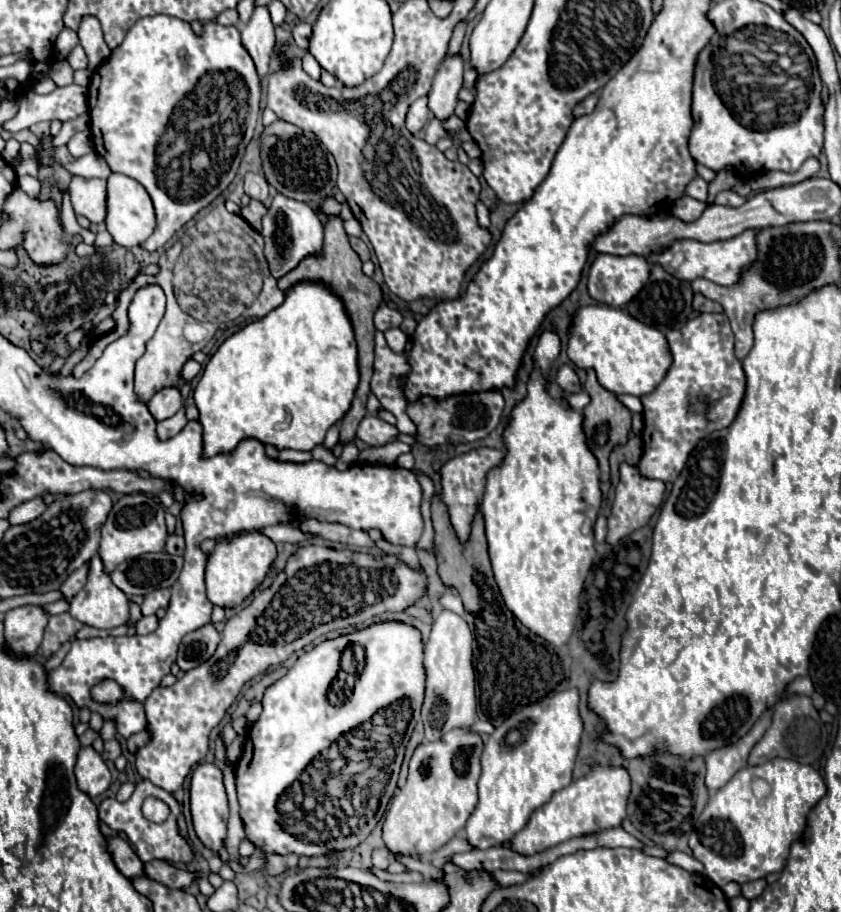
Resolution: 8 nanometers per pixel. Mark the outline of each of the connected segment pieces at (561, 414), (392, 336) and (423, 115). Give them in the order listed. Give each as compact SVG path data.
M546 330L536 346L536 370L528 382L528 396L512 410L512 420L504 430L506 458L500 468L488 474L486 494L482 500L482 516L486 522L488 554L492 572L504 604L528 630L544 638L552 646L564 646L572 636L574 622L580 614L580 594L584 578L596 556L594 522L602 504L598 462L586 446L582 432L582 416L572 408L564 408L560 400L552 400L544 388L544 378L560 352L560 338Z
M390 328L390 330L386 330L384 332L384 338L386 338L386 342L388 342L388 346L390 346L390 350L392 352L404 352L404 346L406 346L406 342L408 342L408 336L400 330L400 328Z
M422 96L422 98L418 98L412 106L410 106L410 110L408 110L408 116L406 116L406 128L414 134L414 136L418 136L420 134L420 130L428 124L428 120L430 120L430 110L428 110L428 98L426 96Z

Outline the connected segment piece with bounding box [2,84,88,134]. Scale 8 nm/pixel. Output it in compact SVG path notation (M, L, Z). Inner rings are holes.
M70 84L64 88L56 88L54 92L40 96L36 92L26 92L20 102L18 114L4 122L2 128L6 132L18 132L41 121L76 120L78 116L88 112L88 88L80 84Z

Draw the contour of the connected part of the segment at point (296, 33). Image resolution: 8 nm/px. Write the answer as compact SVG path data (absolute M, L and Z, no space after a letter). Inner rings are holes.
M300 22L300 24L292 30L292 36L294 36L294 42L296 42L302 50L308 50L308 44L310 44L310 38L312 38L312 26L306 24L306 22Z

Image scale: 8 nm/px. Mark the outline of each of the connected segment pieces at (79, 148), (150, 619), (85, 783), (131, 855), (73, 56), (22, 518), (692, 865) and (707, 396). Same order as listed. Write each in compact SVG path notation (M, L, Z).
M78 132L78 134L68 142L68 150L70 150L70 154L72 154L74 158L92 152L92 136L90 136L90 132Z
M144 616L138 624L136 624L136 632L138 634L150 634L158 628L158 618L156 616Z
M92 746L80 750L74 774L76 774L78 788L90 798L100 796L110 786L110 770L106 768L100 754L92 750Z
M110 836L110 838L106 838L106 842L108 842L108 852L110 852L114 864L126 878L134 878L134 876L142 874L144 864L126 840L122 840L120 836Z
M76 46L76 48L70 52L68 62L70 62L70 66L72 66L74 70L84 70L84 68L88 66L88 58L86 58L86 54L84 54L84 50L82 50L80 46Z
M32 498L28 502L22 502L20 506L16 506L8 518L8 522L12 526L20 526L20 524L26 524L26 522L32 522L36 520L42 512L46 510L42 498Z
M678 850L668 852L664 860L666 860L668 864L680 866L680 868L684 868L684 870L688 870L688 872L702 872L702 870L704 870L704 866L702 866L696 858L688 856L688 854L684 854L684 852L678 852Z
M700 314L698 318L690 320L684 328L668 332L666 340L668 340L668 348L672 354L672 366L668 368L664 380L650 394L644 394L640 398L644 406L642 438L650 442L644 442L644 452L636 468L640 470L644 478L674 482L678 474L682 472L682 468L686 466L686 460L690 452L698 446L698 442L710 436L714 430L728 428L736 420L736 414L746 394L746 378L744 378L742 362L734 356L734 334L724 314Z

